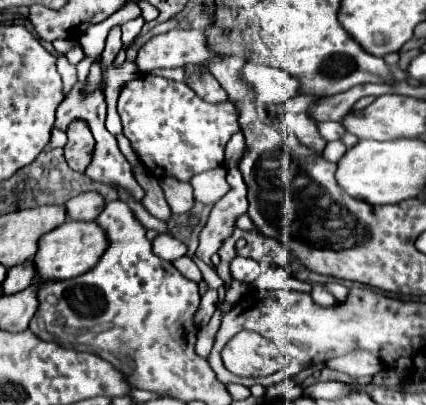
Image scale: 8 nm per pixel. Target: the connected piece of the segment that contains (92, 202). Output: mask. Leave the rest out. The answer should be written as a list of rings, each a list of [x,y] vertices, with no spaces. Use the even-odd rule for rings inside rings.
[[[85,192],[81,196],[71,198],[65,204],[67,218],[69,220],[83,220],[83,222],[95,220],[103,208],[105,208],[105,200],[97,192]]]

